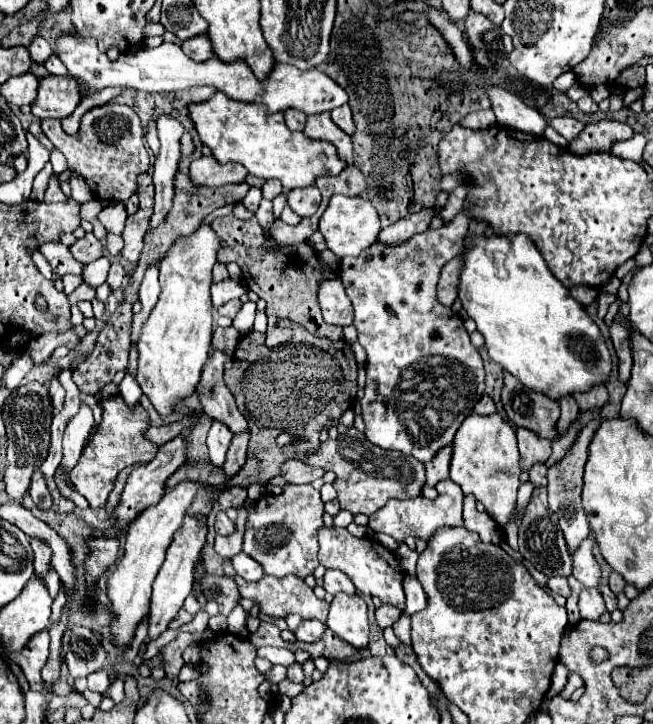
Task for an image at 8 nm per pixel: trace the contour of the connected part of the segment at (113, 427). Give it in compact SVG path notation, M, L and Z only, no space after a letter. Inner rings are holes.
M112 395L108 399L102 399L100 405L102 405L102 421L98 427L98 435L94 435L88 449L82 451L82 457L76 469L72 471L72 485L78 493L82 493L88 499L90 507L102 507L106 503L108 493L112 491L114 481L124 467L136 463L148 463L154 459L158 451L158 445L154 445L144 437L146 429L150 427L150 419L148 411L140 403L136 403L136 407L128 407L122 395Z

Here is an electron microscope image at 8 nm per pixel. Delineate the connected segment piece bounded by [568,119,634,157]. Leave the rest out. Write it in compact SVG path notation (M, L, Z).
M614 119L588 123L584 131L574 141L570 141L568 151L580 157L588 153L596 153L596 151L610 151L612 143L630 139L632 135L634 135L634 129L630 125L614 121Z

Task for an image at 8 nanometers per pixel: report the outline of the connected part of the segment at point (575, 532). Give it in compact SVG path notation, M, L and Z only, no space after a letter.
M598 415L598 417L594 417L592 421L588 421L588 423L580 429L580 433L578 433L574 445L568 449L568 453L566 453L558 463L554 463L552 467L548 467L548 499L550 499L550 509L556 511L556 515L558 515L558 519L560 519L560 527L562 527L562 531L564 531L564 537L566 537L566 543L568 543L570 553L572 553L572 551L578 547L578 543L580 543L582 539L586 539L588 533L590 533L590 529L588 529L588 519L586 519L586 513L584 513L584 509L582 509L582 497L580 497L580 493L582 493L584 463L586 463L586 457L588 457L586 449L588 449L588 445L590 445L590 439L592 439L594 431L596 431L598 425L600 425L600 419L602 419L602 417Z

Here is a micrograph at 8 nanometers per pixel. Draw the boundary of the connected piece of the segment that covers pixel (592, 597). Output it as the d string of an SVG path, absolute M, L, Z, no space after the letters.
M592 587L592 589L584 589L580 593L580 615L582 619L598 619L606 607L604 607L604 599L602 599L602 593L598 587Z

